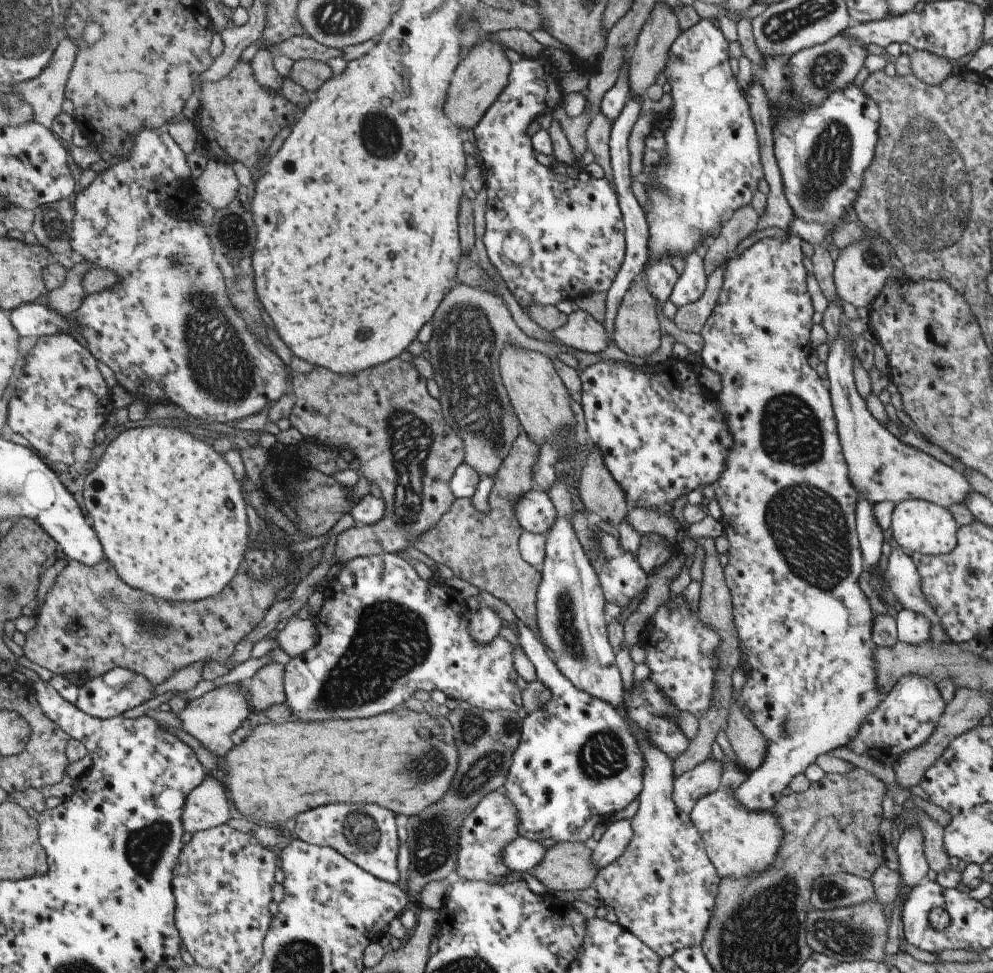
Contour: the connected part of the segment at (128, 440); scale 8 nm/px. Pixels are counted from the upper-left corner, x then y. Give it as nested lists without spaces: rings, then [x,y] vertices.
[[[146,426],[122,431],[117,438],[111,440],[104,454],[101,456],[98,466],[91,471],[85,479],[83,490],[84,510],[88,521],[103,548],[105,558],[110,560],[112,566],[118,572],[118,576],[132,588],[142,590],[146,594],[152,594],[154,598],[168,600],[168,602],[196,602],[204,598],[210,598],[220,594],[226,584],[234,578],[240,564],[245,557],[248,548],[250,528],[248,516],[246,516],[246,502],[242,494],[242,488],[236,479],[231,466],[226,462],[224,455],[214,449],[212,441],[199,435],[190,434],[178,427],[172,426]]]

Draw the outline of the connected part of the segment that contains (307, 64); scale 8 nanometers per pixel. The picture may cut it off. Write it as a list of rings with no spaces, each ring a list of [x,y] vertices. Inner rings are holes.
[[[306,59],[294,61],[290,73],[285,78],[289,78],[308,92],[316,92],[332,76],[332,69],[328,63]]]

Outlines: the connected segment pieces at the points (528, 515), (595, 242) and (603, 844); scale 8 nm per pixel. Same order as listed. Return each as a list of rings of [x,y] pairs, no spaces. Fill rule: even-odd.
[[[542,490],[525,494],[514,507],[518,522],[524,531],[546,536],[556,522],[556,508],[550,497]]]
[[[509,47],[504,54],[511,66],[508,84],[474,128],[483,166],[491,174],[486,179],[488,199],[483,238],[487,255],[524,312],[530,304],[555,305],[562,300],[574,301],[589,292],[606,293],[625,257],[625,226],[615,188],[604,176],[601,179],[590,176],[581,165],[556,164],[544,168],[536,160],[527,129],[533,120],[561,106],[564,95],[559,84],[560,72],[545,56],[526,58]]]
[[[632,820],[612,821],[598,842],[592,844],[592,864],[596,868],[604,868],[624,854],[628,843],[632,840]]]

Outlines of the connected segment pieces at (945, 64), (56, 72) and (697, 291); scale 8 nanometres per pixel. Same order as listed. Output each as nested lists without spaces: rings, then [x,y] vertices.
[[[912,49],[910,56],[910,68],[922,82],[929,85],[942,84],[946,78],[955,72],[947,58],[925,50]]]
[[[61,36],[53,57],[50,58],[47,67],[42,70],[42,74],[40,74],[38,78],[19,82],[18,84],[12,85],[12,88],[10,88],[12,94],[22,96],[22,100],[32,106],[34,121],[47,126],[49,129],[52,126],[52,122],[54,122],[54,118],[63,111],[62,102],[64,102],[65,98],[65,86],[78,53],[76,42],[72,42],[70,38]]]
[[[692,252],[692,254],[688,254],[684,272],[674,285],[674,290],[672,290],[669,299],[678,308],[696,302],[699,298],[702,298],[702,294],[706,290],[707,276],[701,253]]]

